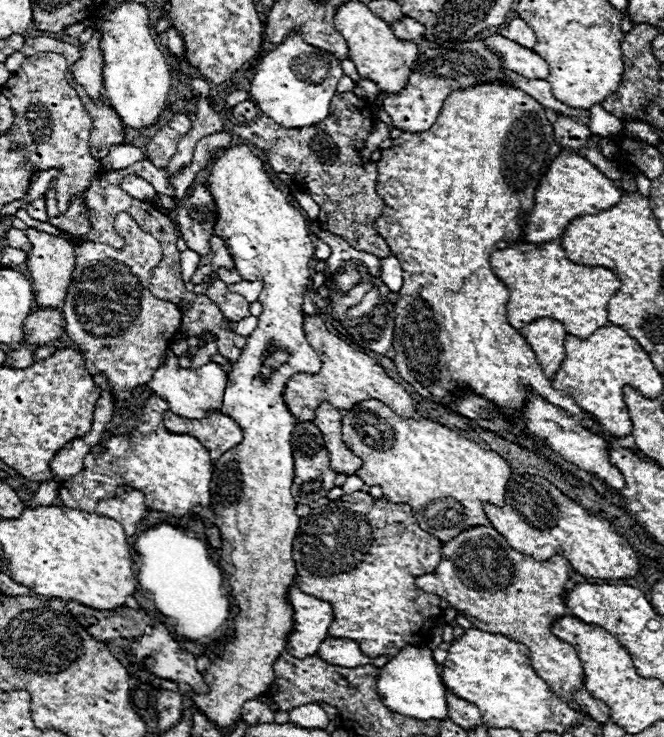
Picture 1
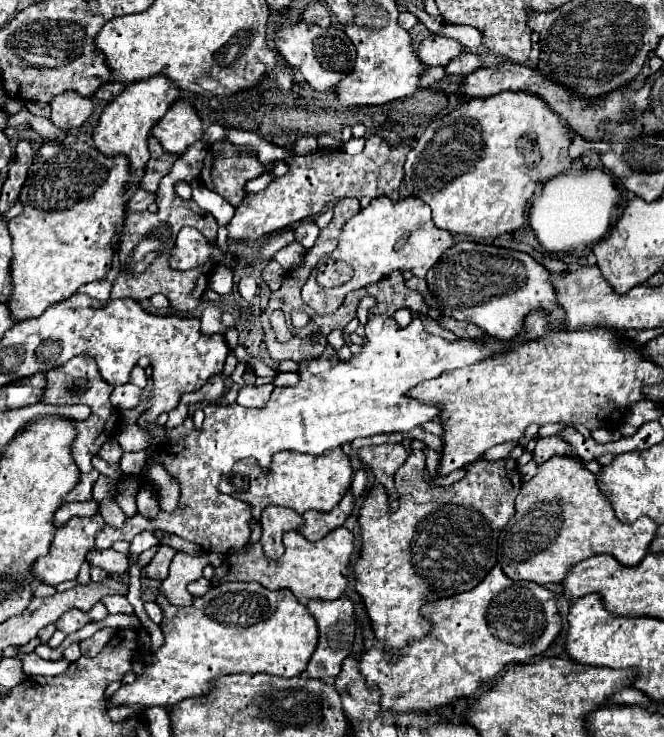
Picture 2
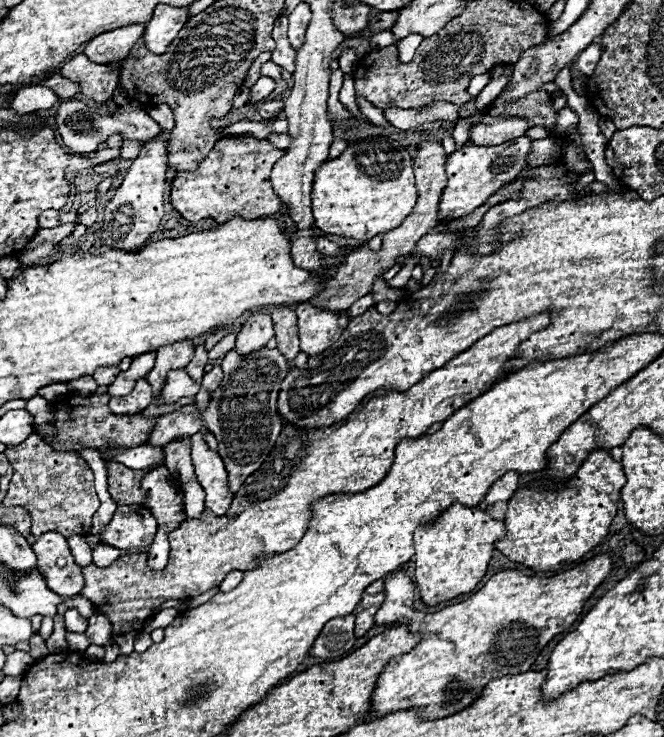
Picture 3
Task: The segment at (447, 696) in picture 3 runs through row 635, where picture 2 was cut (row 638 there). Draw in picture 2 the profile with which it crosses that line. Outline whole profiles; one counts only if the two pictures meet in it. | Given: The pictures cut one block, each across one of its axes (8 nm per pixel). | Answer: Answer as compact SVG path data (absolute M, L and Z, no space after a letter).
M494 566L478 588L458 596L434 600L422 608L422 616L432 618L434 628L422 640L400 648L398 652L384 652L372 648L360 658L360 670L368 684L376 684L382 692L382 708L404 710L432 710L436 704L452 702L454 698L470 696L486 682L496 678L506 666L530 660L542 654L562 632L562 618L554 592L534 582L514 582L504 576L502 568Z

